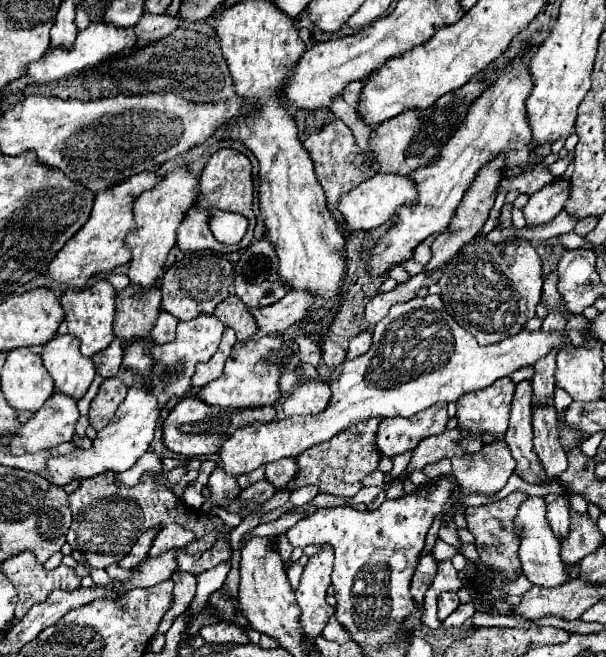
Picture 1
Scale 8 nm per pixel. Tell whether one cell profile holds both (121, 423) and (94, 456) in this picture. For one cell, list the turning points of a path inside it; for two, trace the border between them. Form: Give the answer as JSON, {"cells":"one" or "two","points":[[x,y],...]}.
{"cells":"one","points":[[110,452]]}

